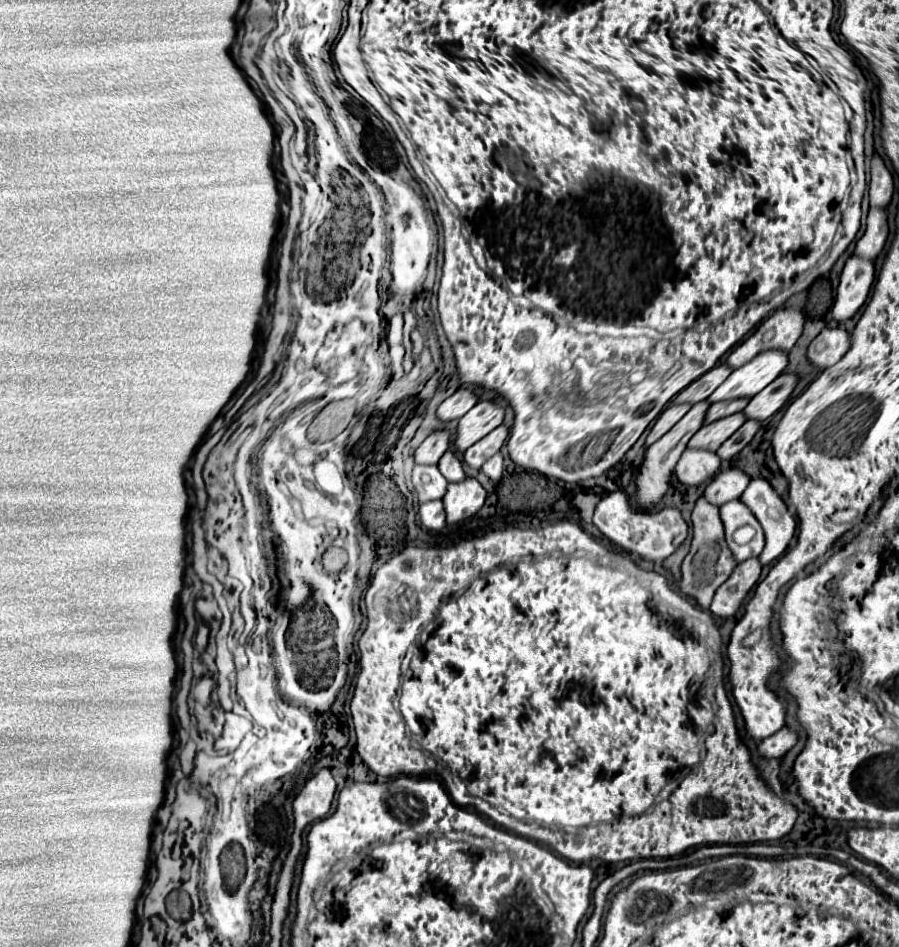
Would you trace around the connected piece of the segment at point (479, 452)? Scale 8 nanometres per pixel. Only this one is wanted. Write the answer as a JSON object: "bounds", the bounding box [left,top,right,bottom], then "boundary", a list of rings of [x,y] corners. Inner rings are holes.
{"bounds":[464,424,508,468],"boundary":[[[502,424],[502,426],[494,428],[490,434],[486,434],[482,440],[478,440],[476,444],[472,444],[464,452],[464,460],[472,468],[480,468],[488,458],[492,458],[502,448],[502,444],[504,444],[506,438],[508,438],[508,426]]]}

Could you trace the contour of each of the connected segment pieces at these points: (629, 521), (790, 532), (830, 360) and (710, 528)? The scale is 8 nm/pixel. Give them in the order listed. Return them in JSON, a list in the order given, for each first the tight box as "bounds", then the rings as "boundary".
[{"bounds":[594,490,688,562],"boundary":[[[616,490],[608,494],[602,502],[598,502],[596,512],[594,512],[594,524],[596,528],[616,546],[630,554],[638,554],[644,560],[652,562],[662,562],[668,558],[672,552],[678,550],[678,546],[686,540],[688,536],[688,524],[682,518],[682,512],[674,506],[664,506],[660,510],[638,510],[634,508],[630,494],[626,490]]]},{"bounds":[740,478,796,562],"boundary":[[[752,478],[740,500],[754,512],[766,532],[766,546],[760,554],[760,562],[774,562],[778,556],[784,554],[790,540],[794,538],[796,520],[792,518],[788,506],[778,496],[774,486],[764,478]]]},{"bounds":[808,326,850,366],"boundary":[[[840,326],[824,328],[808,346],[808,358],[814,366],[834,366],[850,350],[850,332]]]},{"bounds":[680,498,738,610],"boundary":[[[698,498],[696,506],[694,506],[694,512],[692,512],[692,524],[694,524],[692,548],[682,562],[680,590],[686,596],[696,598],[696,602],[702,610],[710,608],[714,592],[718,590],[718,586],[722,582],[726,582],[726,578],[730,578],[730,574],[734,572],[734,566],[738,566],[738,562],[734,562],[734,554],[730,554],[730,548],[726,546],[724,526],[722,526],[722,518],[720,518],[718,510],[720,510],[718,506],[706,502],[704,498]]]}]

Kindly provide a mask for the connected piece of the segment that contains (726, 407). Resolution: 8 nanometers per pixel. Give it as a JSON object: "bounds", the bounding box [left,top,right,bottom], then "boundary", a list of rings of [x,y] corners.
{"bounds":[706,398,750,422],"boundary":[[[738,398],[738,402],[716,402],[710,406],[710,410],[706,414],[706,422],[714,422],[714,420],[730,416],[734,412],[742,412],[748,402],[750,402],[750,398]]]}

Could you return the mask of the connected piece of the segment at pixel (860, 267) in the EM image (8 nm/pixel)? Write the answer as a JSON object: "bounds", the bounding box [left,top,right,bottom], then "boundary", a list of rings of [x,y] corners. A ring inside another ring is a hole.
{"bounds":[832,254,874,322],"boundary":[[[852,254],[840,276],[840,286],[836,292],[836,302],[832,306],[834,320],[842,322],[852,318],[866,302],[870,288],[874,284],[874,262]]]}

